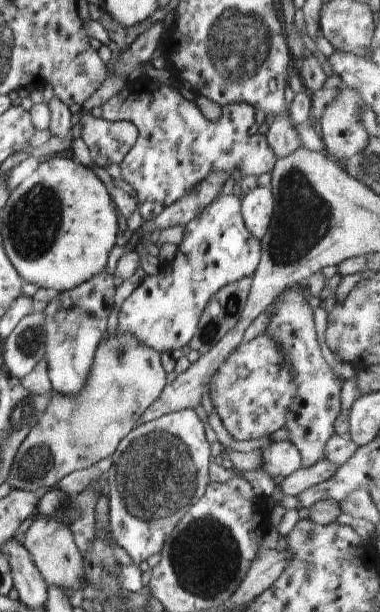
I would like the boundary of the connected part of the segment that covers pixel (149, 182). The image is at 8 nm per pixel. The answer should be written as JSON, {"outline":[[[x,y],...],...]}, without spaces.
{"outline":[[[148,77],[129,80],[127,87],[123,87],[101,107],[102,119],[109,122],[129,121],[137,127],[137,141],[119,167],[124,181],[137,192],[139,211],[145,222],[155,220],[163,209],[179,201],[185,195],[185,191],[189,191],[215,171],[232,174],[237,168],[243,177],[249,175],[259,177],[273,171],[277,158],[266,141],[266,135],[249,135],[249,129],[256,123],[258,115],[255,107],[247,103],[231,103],[223,107],[223,111],[224,114],[218,121],[208,121],[195,101],[188,101],[178,90],[174,91],[169,85],[159,85]]]}

